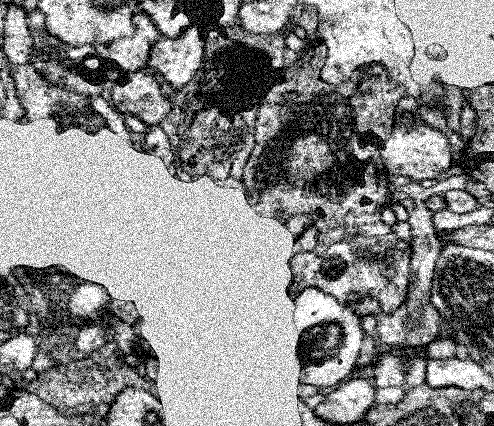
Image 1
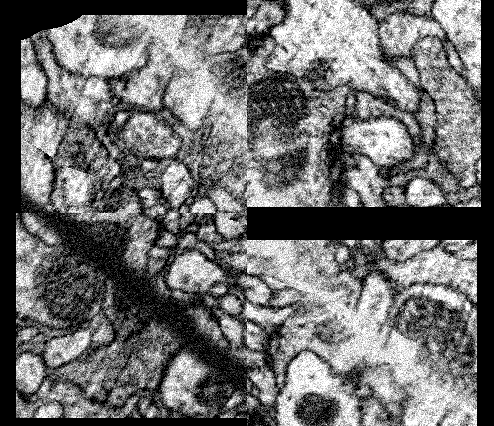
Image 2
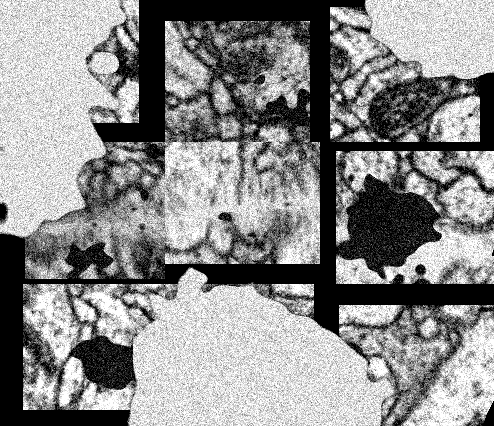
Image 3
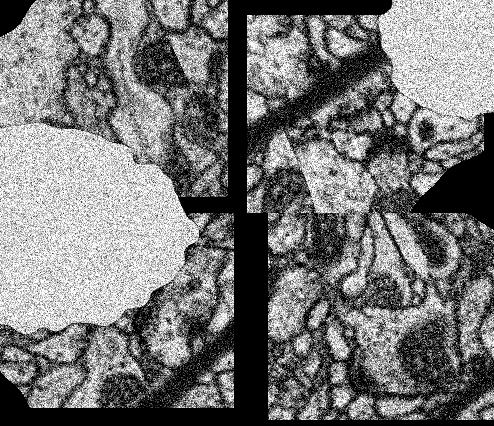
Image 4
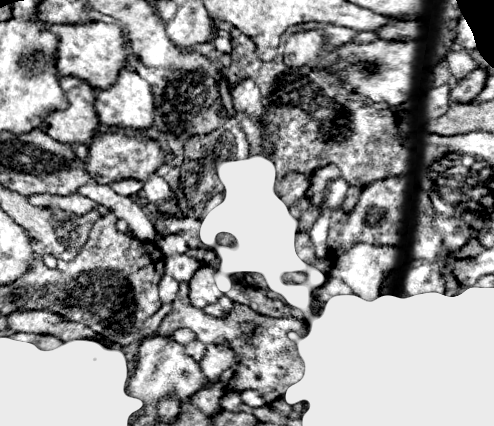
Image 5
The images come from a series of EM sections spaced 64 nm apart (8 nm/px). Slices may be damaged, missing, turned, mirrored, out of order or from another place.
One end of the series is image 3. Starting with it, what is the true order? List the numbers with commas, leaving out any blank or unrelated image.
3, 4, 5, 1, 2

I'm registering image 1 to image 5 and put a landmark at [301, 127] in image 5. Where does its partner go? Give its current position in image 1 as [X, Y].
[310, 159]

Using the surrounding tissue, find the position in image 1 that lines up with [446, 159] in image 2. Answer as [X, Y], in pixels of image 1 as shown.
[479, 171]

